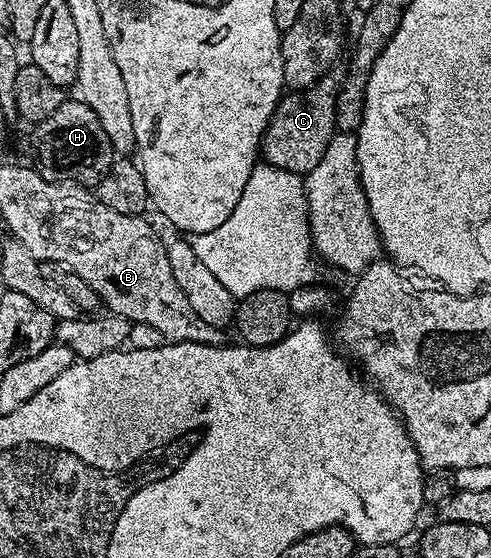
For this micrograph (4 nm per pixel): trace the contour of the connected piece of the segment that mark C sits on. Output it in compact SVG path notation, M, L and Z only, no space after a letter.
M335 66L310 88L283 95L262 135L260 156L265 163L299 174L316 170L316 162L324 158L324 150L328 150L328 142L336 131L336 98L342 89L343 75L343 69Z

